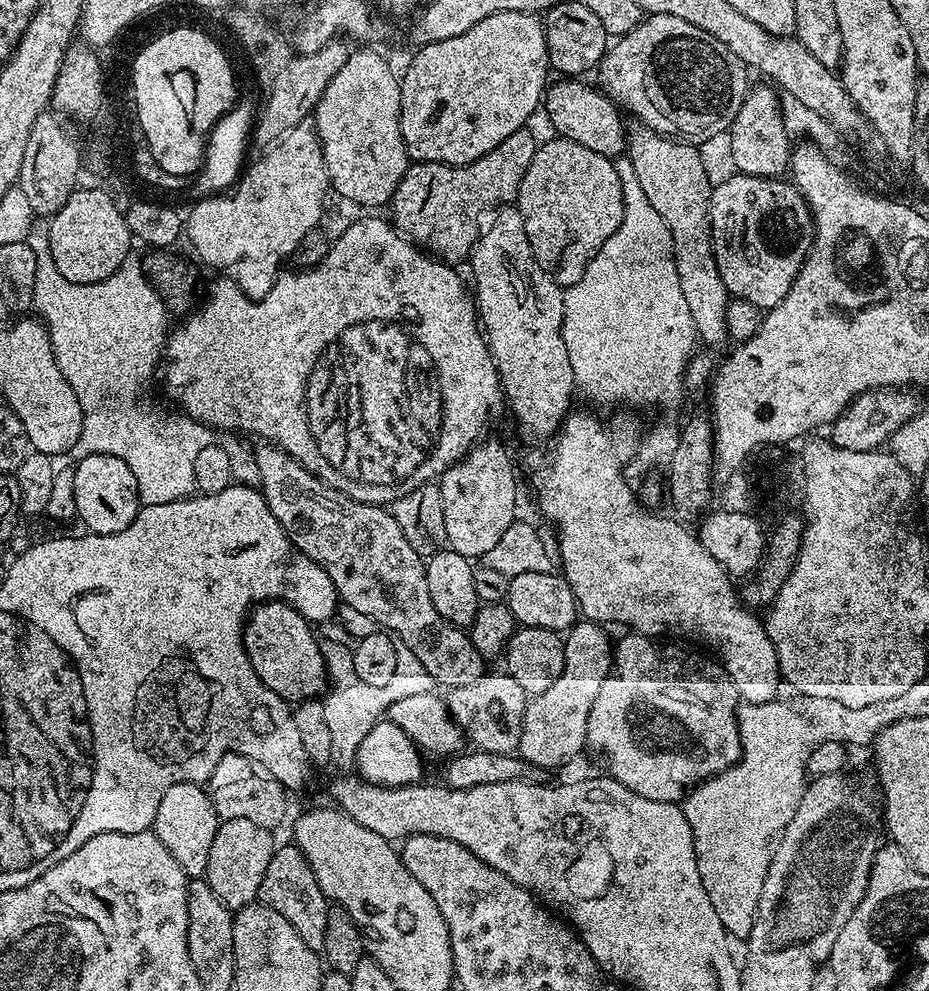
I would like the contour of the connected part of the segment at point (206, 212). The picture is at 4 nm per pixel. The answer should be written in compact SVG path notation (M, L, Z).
M305 118L300 120L294 126L284 129L279 136L267 141L264 153L253 162L249 163L247 167L243 169L242 175L237 179L234 187L231 190L225 191L223 194L213 194L200 199L195 202L196 205L189 210L188 216L186 212L186 240L192 243L192 248L209 264L212 268L217 268L217 273L223 274L227 279L235 282L236 285L242 289L251 300L261 300L266 298L266 294L270 294L270 290L274 286L277 276L282 271L282 265L284 259L286 261L296 251L296 247L302 242L302 238L310 232L312 228L317 227L321 223L320 215L324 212L324 199L330 196L330 185L328 182L328 171L326 170L326 158L322 154L322 146L320 145L320 139L316 133L316 125L311 119Z

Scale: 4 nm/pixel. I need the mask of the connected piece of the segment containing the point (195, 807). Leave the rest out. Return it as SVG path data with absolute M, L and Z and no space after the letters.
M175 784L166 790L166 794L162 794L162 802L158 802L152 828L162 846L170 850L174 862L182 866L188 877L200 878L206 870L206 862L210 858L210 846L214 842L214 834L220 822L221 819L216 815L211 798L201 785Z

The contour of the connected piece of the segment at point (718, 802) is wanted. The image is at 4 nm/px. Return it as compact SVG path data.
M783 698L771 704L758 704L755 705L753 712L756 713L753 716L739 715L738 730L742 742L739 760L725 772L696 785L682 801L684 817L686 822L690 822L694 838L698 878L702 878L702 886L706 886L714 914L718 914L725 932L729 937L736 939L737 936L740 942L747 941L754 926L758 898L762 894L762 882L766 882L774 841L784 831L790 818L794 818L794 810L798 810L800 805L806 787L810 754L827 741L824 732L816 732L816 728L812 728L812 719L807 714L803 718L796 717L796 712L801 712L806 704L803 699L795 699L789 704Z

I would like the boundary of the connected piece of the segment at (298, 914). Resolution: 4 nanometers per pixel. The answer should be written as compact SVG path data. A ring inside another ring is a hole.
M281 843L277 847L274 858L270 858L270 866L266 866L258 900L259 903L270 906L270 910L278 910L278 914L282 914L282 918L286 918L286 922L290 922L290 926L298 930L298 938L302 938L302 942L306 942L310 950L320 952L322 938L326 938L326 914L330 902L322 894L310 870L310 862L306 862L302 850L295 843Z

